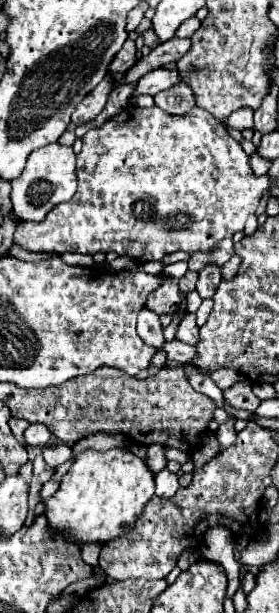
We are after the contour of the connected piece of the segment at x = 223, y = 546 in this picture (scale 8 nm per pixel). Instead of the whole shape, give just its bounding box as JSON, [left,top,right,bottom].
[200,525,240,597]

